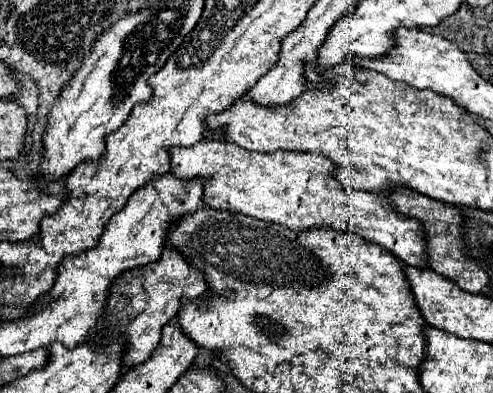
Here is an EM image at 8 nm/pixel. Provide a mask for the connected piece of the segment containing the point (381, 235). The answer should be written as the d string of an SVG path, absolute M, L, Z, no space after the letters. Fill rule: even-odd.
M199 140L195 146L191 148L171 148L171 172L179 178L195 178L195 176L203 176L207 178L205 182L205 204L217 210L227 210L227 212L237 212L237 214L247 214L251 218L257 220L265 220L265 222L275 222L275 224L283 224L291 230L309 230L309 228L333 228L333 230L341 230L341 232L351 232L361 236L367 242L379 244L383 248L387 248L391 254L395 254L399 260L403 260L407 266L413 268L427 268L425 264L425 240L421 240L421 224L417 224L417 220L409 220L409 216L401 216L401 212L393 212L393 208L389 208L389 200L385 200L383 194L373 194L373 192L361 192L361 190L351 190L345 188L337 176L333 176L333 162L325 160L325 156L317 156L317 154L305 154L305 152L275 152L275 154L261 154L261 152L249 152L237 144L229 144L229 142L213 142L213 140Z

